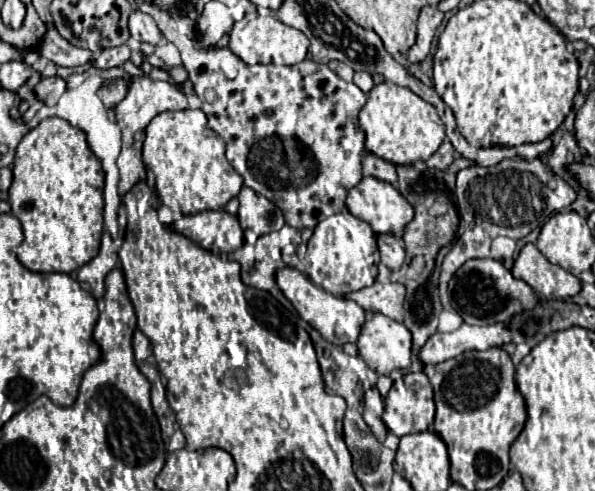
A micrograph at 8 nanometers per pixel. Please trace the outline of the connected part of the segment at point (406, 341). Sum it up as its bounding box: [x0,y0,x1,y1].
[356,314,412,374]

